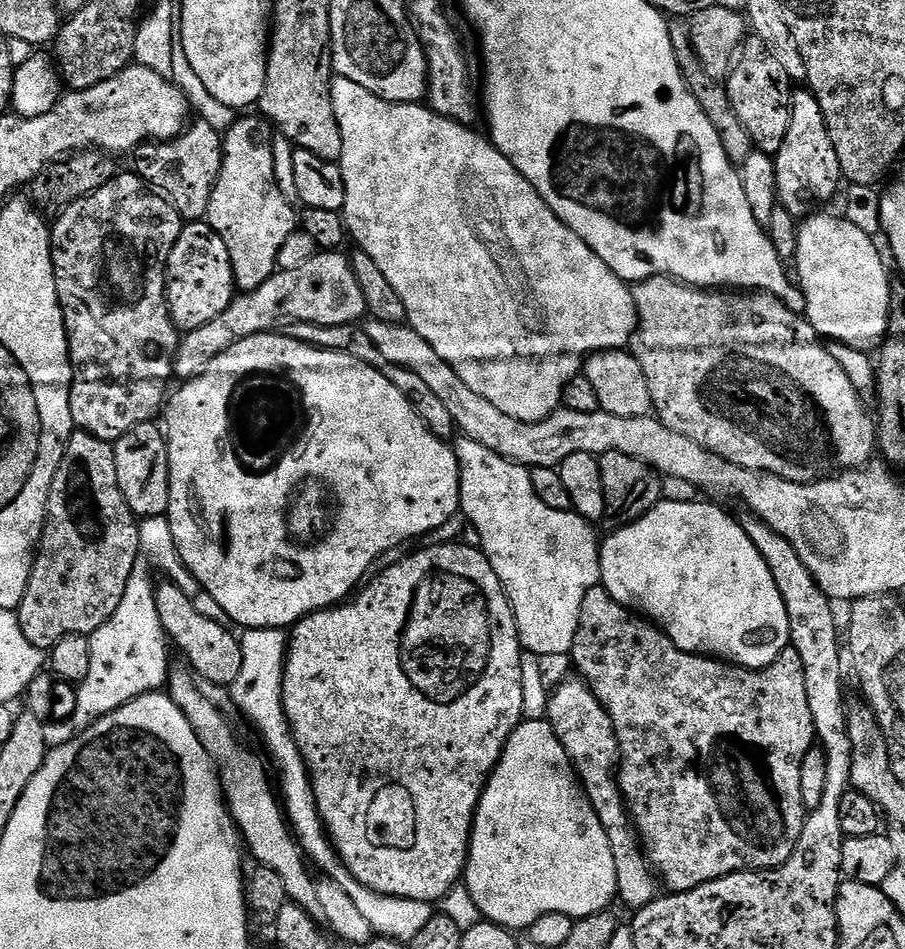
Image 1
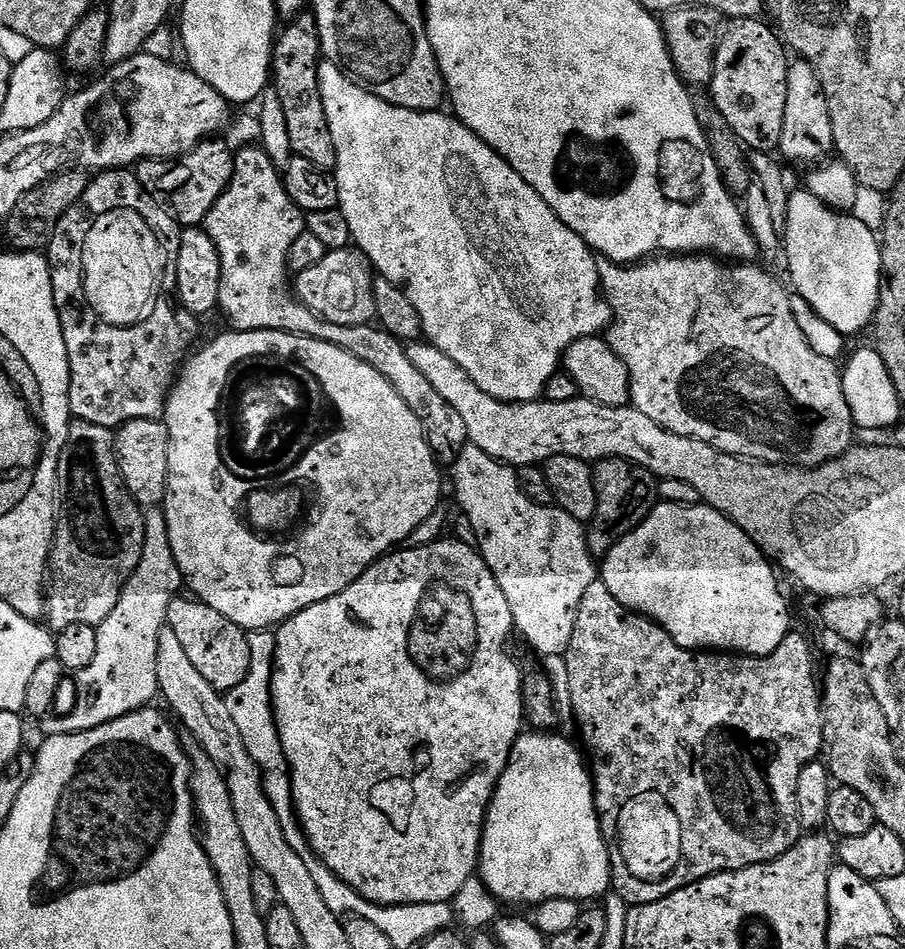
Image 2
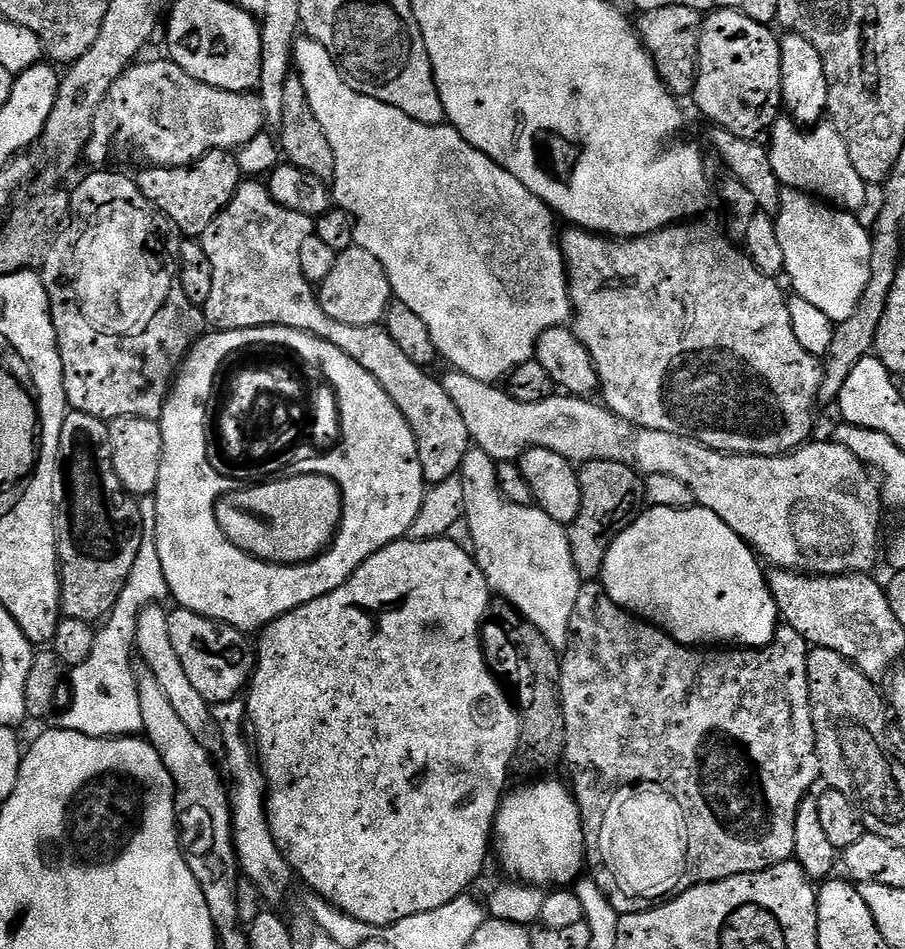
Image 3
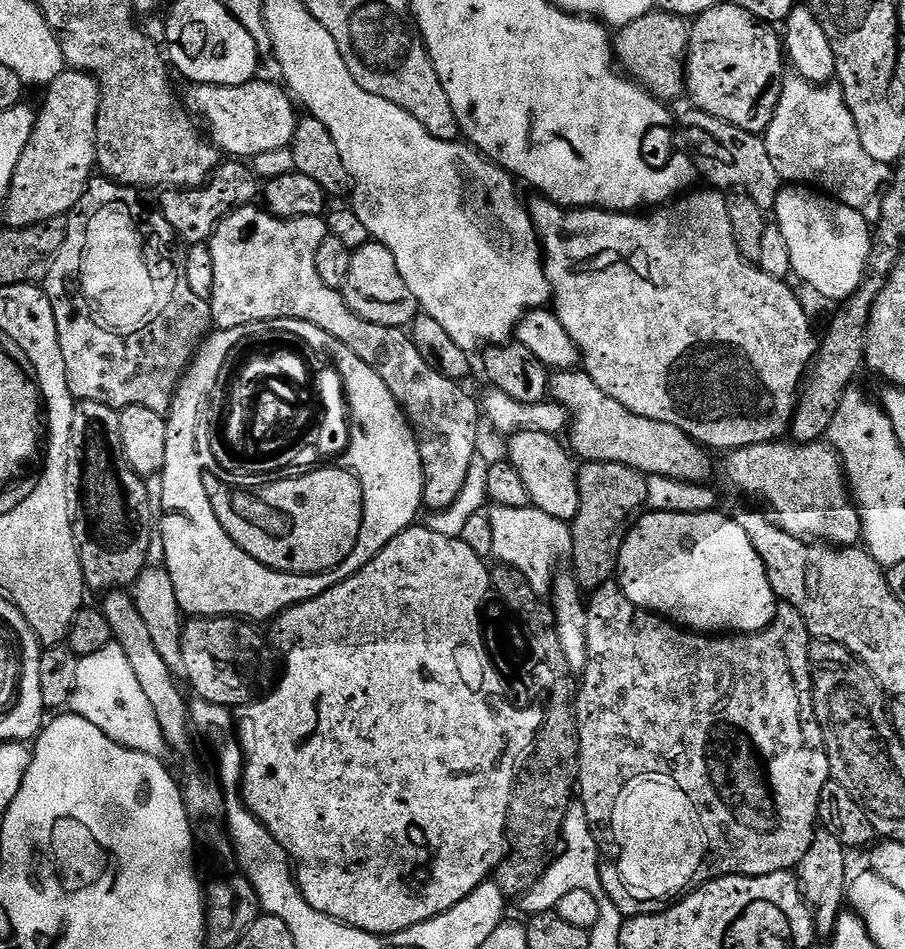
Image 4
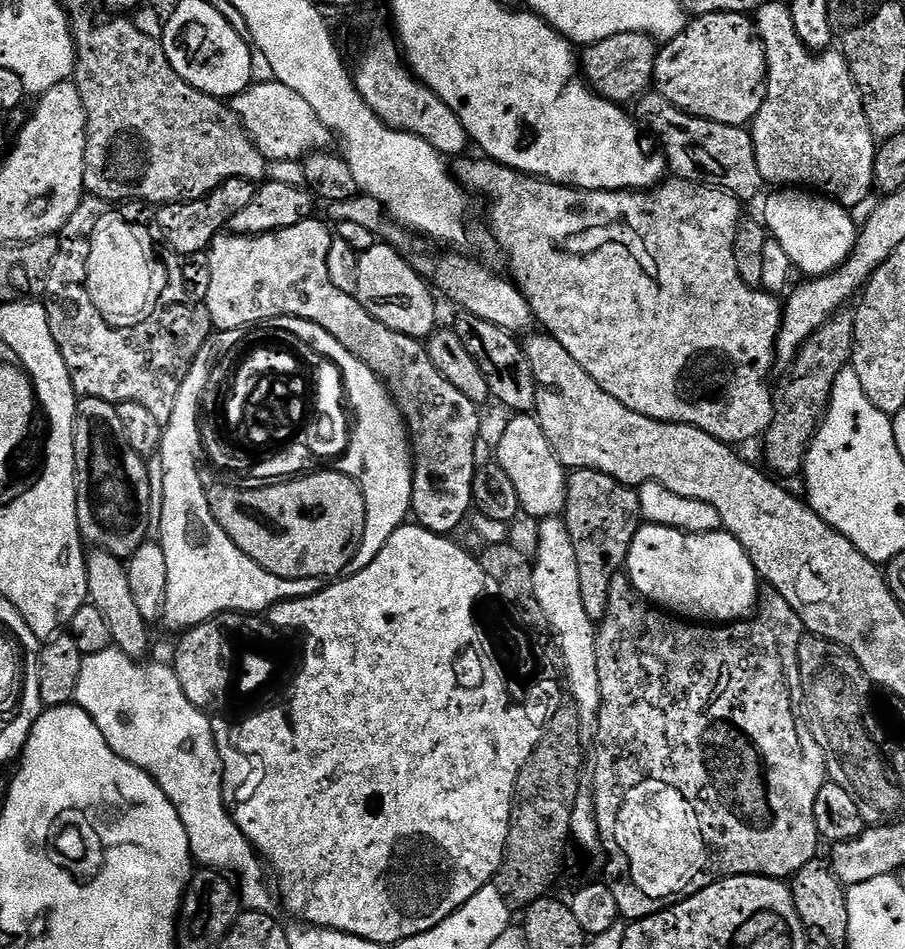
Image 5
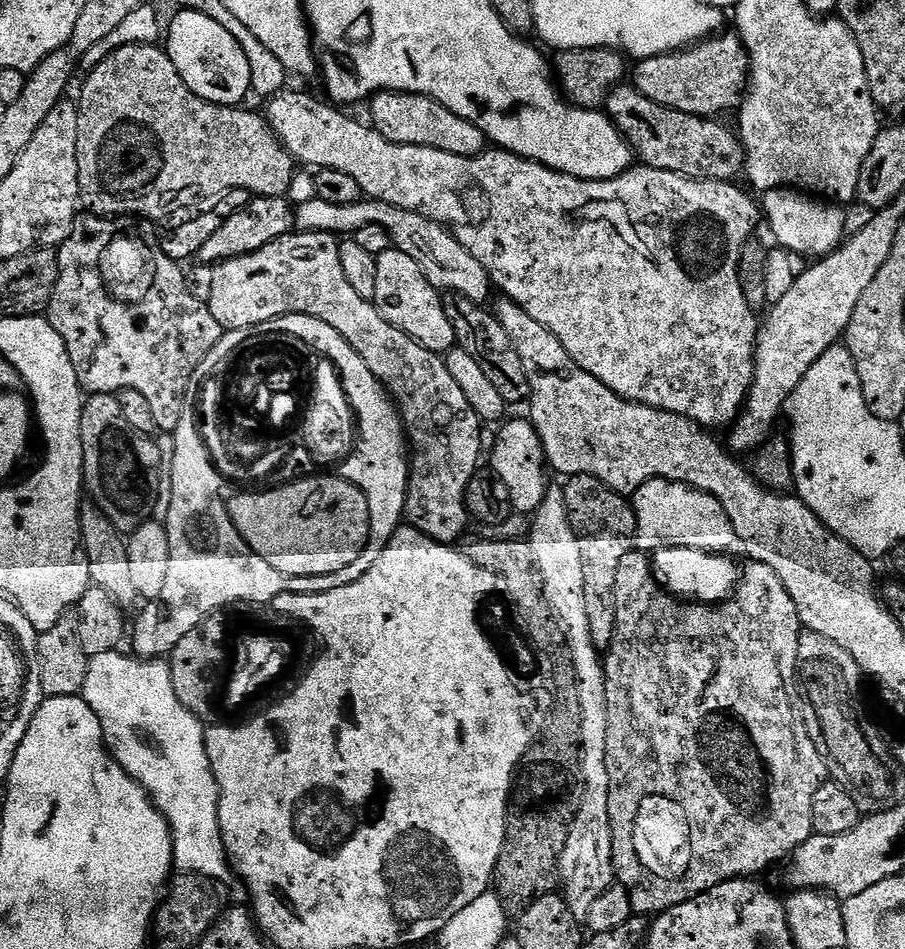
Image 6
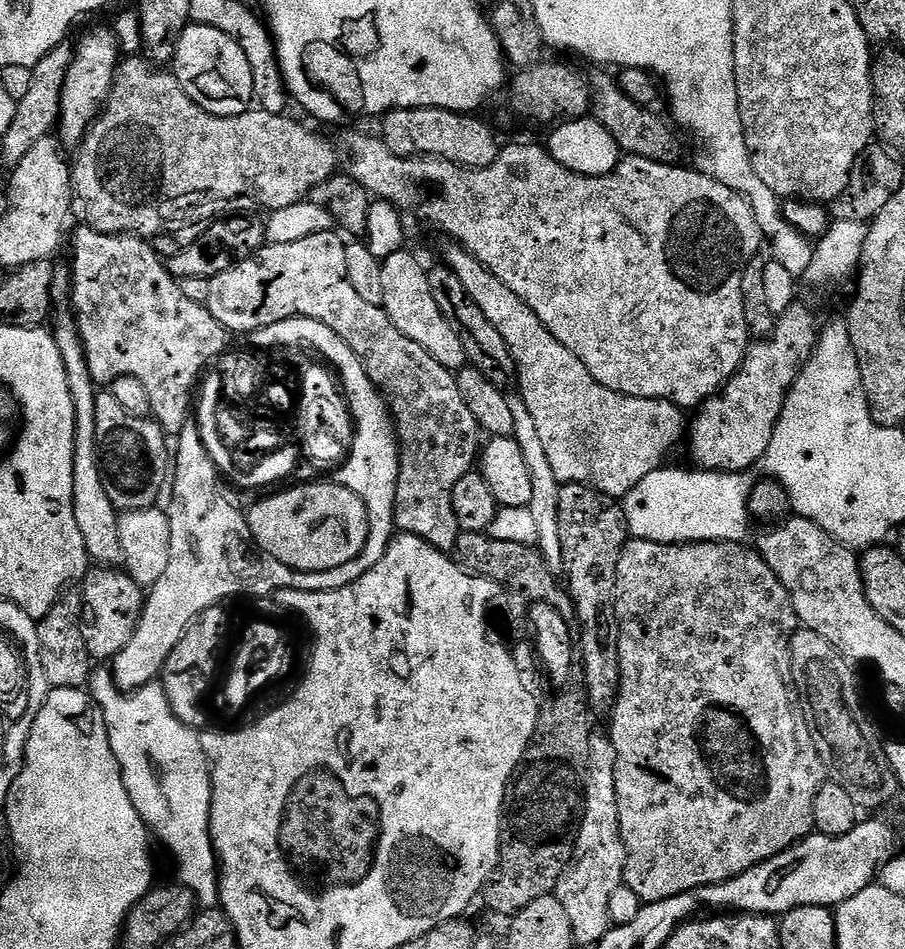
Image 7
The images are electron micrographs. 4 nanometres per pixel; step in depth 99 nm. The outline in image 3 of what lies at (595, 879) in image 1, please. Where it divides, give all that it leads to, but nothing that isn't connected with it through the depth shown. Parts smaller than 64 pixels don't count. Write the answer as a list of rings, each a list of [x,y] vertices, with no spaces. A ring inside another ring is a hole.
[[[540,780],[505,795],[496,815],[494,852],[504,859],[504,868],[512,875],[509,877],[539,886],[568,886],[581,877],[586,825],[573,794],[560,780]]]

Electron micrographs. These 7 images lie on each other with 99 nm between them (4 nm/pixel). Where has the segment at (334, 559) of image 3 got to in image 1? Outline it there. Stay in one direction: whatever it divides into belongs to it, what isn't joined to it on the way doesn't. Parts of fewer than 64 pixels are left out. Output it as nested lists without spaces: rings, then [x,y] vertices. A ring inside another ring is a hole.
[[[279,331],[260,332],[257,336],[250,338],[242,338],[234,346],[230,346],[230,350],[226,350],[222,354],[218,354],[218,358],[214,358],[210,362],[210,366],[206,366],[206,370],[202,374],[198,374],[193,380],[185,380],[179,386],[180,389],[173,391],[167,397],[166,403],[162,409],[163,427],[166,429],[166,439],[168,442],[168,473],[170,474],[170,506],[167,510],[168,521],[170,522],[170,530],[174,533],[174,546],[176,553],[182,558],[182,562],[186,566],[186,570],[190,574],[194,574],[196,584],[204,587],[204,592],[233,620],[236,624],[241,624],[241,629],[249,628],[279,628],[283,630],[291,629],[304,616],[308,616],[311,612],[320,612],[323,608],[331,608],[341,602],[347,601],[349,597],[357,591],[358,585],[361,583],[363,575],[369,569],[374,558],[378,558],[380,554],[386,553],[390,547],[396,547],[400,543],[408,541],[416,542],[419,536],[424,536],[427,532],[436,532],[452,515],[460,512],[460,467],[458,466],[458,458],[456,457],[455,447],[447,440],[438,439],[435,434],[426,427],[422,422],[422,418],[418,418],[418,414],[414,410],[414,406],[410,406],[410,402],[402,394],[402,390],[398,390],[398,386],[394,386],[394,382],[390,382],[390,378],[386,378],[378,370],[374,370],[370,365],[364,364],[358,358],[354,358],[345,352],[331,352],[325,348],[316,348],[312,344],[304,344],[301,340],[296,340],[291,334],[279,336]],[[256,368],[288,368],[288,372],[292,372],[292,376],[296,376],[296,380],[300,380],[300,388],[304,388],[304,398],[308,400],[308,408],[312,408],[312,428],[308,428],[308,436],[304,436],[304,440],[300,440],[297,449],[288,452],[288,460],[284,460],[284,464],[280,464],[280,468],[276,468],[276,472],[270,474],[250,474],[240,464],[239,458],[236,457],[236,449],[232,447],[232,437],[230,435],[230,421],[228,419],[228,407],[232,405],[232,395],[238,386],[238,382],[248,372],[256,372]]]

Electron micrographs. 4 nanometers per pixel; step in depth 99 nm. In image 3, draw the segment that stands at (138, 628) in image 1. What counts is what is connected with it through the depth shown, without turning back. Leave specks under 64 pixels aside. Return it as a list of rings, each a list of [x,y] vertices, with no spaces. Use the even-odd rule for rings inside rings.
[[[140,560],[140,569],[130,574],[118,602],[113,606],[107,617],[108,625],[97,631],[94,650],[86,662],[78,665],[80,672],[80,689],[76,696],[80,699],[80,724],[78,730],[87,736],[135,736],[144,732],[144,718],[142,716],[142,702],[140,701],[140,686],[138,676],[132,673],[132,647],[138,644],[138,625],[141,623],[142,610],[157,603],[155,598],[162,588],[169,585],[167,577],[159,572],[156,567],[147,568],[145,560]]]

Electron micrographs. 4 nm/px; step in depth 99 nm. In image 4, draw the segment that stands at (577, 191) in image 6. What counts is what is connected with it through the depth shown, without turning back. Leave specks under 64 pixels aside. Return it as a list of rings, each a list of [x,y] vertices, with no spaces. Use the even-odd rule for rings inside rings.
[[[253,78],[238,86],[198,84],[189,87],[188,93],[183,93],[182,100],[188,111],[202,121],[212,143],[225,157],[248,158],[244,156],[280,152],[283,148],[287,149],[296,136],[298,115],[293,97],[279,83],[271,84],[260,79]],[[720,190],[696,191],[689,191],[673,199],[667,206],[657,207],[647,214],[608,212],[604,208],[564,208],[547,198],[531,201],[528,213],[532,215],[536,234],[540,237],[544,273],[552,287],[550,304],[558,322],[566,326],[566,334],[570,334],[578,346],[583,371],[594,378],[598,387],[610,394],[614,402],[622,402],[626,410],[654,422],[678,426],[678,430],[709,450],[735,450],[755,444],[770,444],[789,435],[802,385],[812,367],[812,361],[816,359],[818,336],[812,333],[812,324],[788,282],[760,271],[753,261],[738,254],[738,242],[734,242],[734,229],[730,227],[728,196]]]

